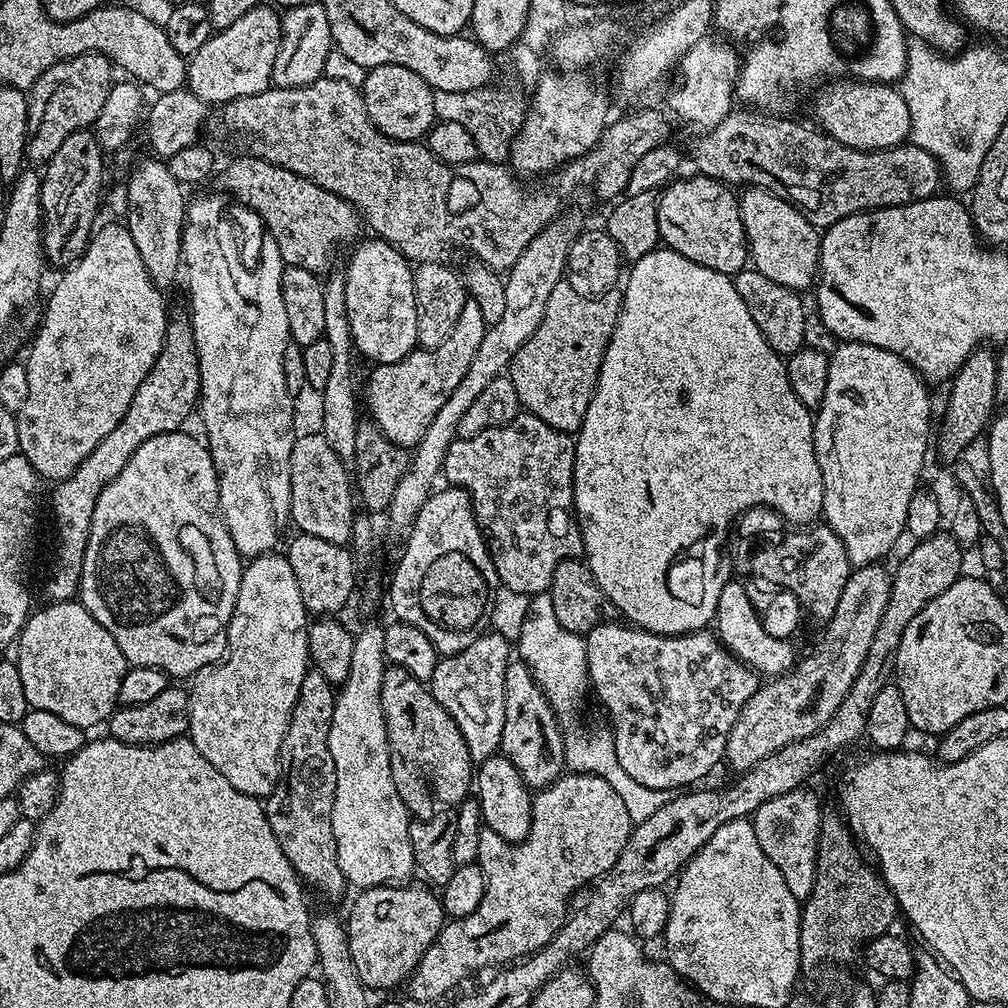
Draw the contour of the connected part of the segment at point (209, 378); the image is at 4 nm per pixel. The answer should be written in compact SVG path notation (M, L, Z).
M219 191L212 192L209 196L200 196L196 201L189 203L186 208L186 215L184 217L184 255L182 257L182 268L186 273L188 272L188 296L192 299L192 316L190 315L190 323L192 325L192 333L194 334L194 342L196 343L196 353L198 354L198 362L200 363L200 399L198 401L198 416L204 419L204 432L208 435L206 439L206 447L212 456L212 461L216 467L216 471L220 477L220 513L226 522L226 530L230 530L230 538L234 538L234 546L240 551L241 557L251 558L253 556L262 556L265 552L273 551L277 547L276 539L284 532L284 527L289 527L290 517L292 511L290 510L290 454L294 450L294 442L298 435L296 428L296 412L292 409L294 404L294 397L290 394L290 390L286 390L286 378L282 378L282 354L284 353L285 344L289 343L290 337L288 331L290 330L290 322L286 322L286 306L282 303L282 274L286 267L282 254L278 250L278 242L274 242L274 238L269 234L265 228L262 218L256 212L250 212L243 207L237 206L235 203L228 204L229 197L221 194Z

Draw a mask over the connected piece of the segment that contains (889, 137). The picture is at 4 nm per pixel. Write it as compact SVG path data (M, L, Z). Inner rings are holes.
M842 80L824 91L814 104L815 123L828 135L852 149L876 151L895 148L911 135L906 100L895 85L876 81Z

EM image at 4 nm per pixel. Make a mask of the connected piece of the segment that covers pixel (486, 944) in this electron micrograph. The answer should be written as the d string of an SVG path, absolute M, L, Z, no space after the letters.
M585 772L562 774L550 786L533 795L530 834L519 844L506 842L498 838L494 830L481 827L475 863L479 864L486 878L482 902L478 902L474 914L461 920L449 919L441 928L407 981L409 994L416 1000L436 1000L451 988L458 987L471 972L482 971L487 964L504 966L517 958L527 958L546 946L556 931L564 927L576 889L597 880L614 866L614 862L618 862L618 854L622 854L622 846L626 846L633 827L630 814L626 814L626 802L618 798L614 786L610 786L606 778Z

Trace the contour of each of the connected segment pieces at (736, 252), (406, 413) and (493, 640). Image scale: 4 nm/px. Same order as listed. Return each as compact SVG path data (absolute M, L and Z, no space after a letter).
M691 175L685 180L673 179L659 193L656 214L660 240L682 254L682 258L698 262L698 266L735 277L750 260L737 193L729 185L711 176Z
M471 298L465 299L462 306L462 314L458 314L458 322L454 322L454 330L450 330L450 338L442 342L442 346L437 348L420 348L412 351L409 356L402 358L393 364L378 364L371 370L368 381L362 384L362 404L366 409L367 415L390 438L394 444L400 444L403 448L411 449L426 434L430 422L434 422L434 414L442 410L446 398L454 394L454 386L462 382L462 377L466 375L466 370L470 370L470 362L474 359L474 350L478 350L482 343L486 325L483 322L482 311L478 303Z
M491 630L485 631L466 650L462 650L453 656L446 656L437 659L434 666L434 674L430 681L432 697L436 699L454 718L462 738L466 738L466 750L470 750L473 761L485 760L487 756L495 756L500 752L502 742L502 722L506 722L506 698L504 697L504 687L506 686L506 666L510 662L508 656L510 641L502 638L499 632Z

